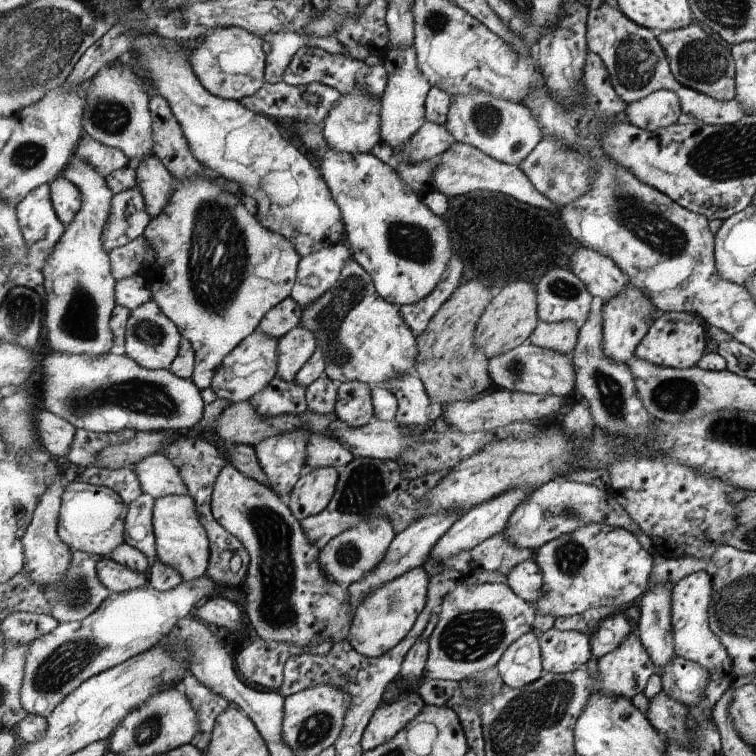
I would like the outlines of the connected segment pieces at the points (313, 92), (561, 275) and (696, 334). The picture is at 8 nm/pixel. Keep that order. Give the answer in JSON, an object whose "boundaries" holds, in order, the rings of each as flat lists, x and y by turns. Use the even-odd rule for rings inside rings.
{"boundaries":[[[268,81,253,96,241,100,243,106,250,108,257,114,271,116,271,118,293,118,296,122,307,122,325,128,325,118,329,116,331,108,337,104,342,94,336,88,321,84,321,82,307,85,293,86,285,81,269,83]],[[554,268,537,284,539,318,557,323,575,320,581,328,598,305,588,285,570,268]],[[667,312,657,319,651,326,643,342,639,344,636,358,643,358,647,362,659,364,659,366,671,366,671,368,693,368,705,355,707,348,708,327,703,320,690,312]]]}

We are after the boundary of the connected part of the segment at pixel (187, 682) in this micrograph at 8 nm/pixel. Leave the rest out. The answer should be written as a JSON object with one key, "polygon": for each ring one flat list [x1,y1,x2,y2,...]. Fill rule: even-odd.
{"polygon":[[193,674,185,677,183,689,186,691,187,696,191,698,195,710,199,712,199,732,195,734,191,744,205,752,209,748,209,744,211,744,217,718,233,704,227,698,223,698,223,695,219,696,217,692,213,692,205,684,201,684,201,680]]}

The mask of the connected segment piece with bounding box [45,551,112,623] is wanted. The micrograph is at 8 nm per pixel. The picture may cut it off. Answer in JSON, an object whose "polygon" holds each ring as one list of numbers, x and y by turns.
{"polygon":[[74,551,74,559,71,560,71,568,67,570,67,576,55,588,45,592,53,606,51,615,57,618,60,623,85,620,109,598,112,592,105,588,102,580,99,580,98,562,98,557,94,558,85,551]]}

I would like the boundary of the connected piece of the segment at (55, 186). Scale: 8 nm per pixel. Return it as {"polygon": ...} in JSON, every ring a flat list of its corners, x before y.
{"polygon":[[65,176,57,177,51,186,51,196,59,218,69,226,83,208,83,192]]}

